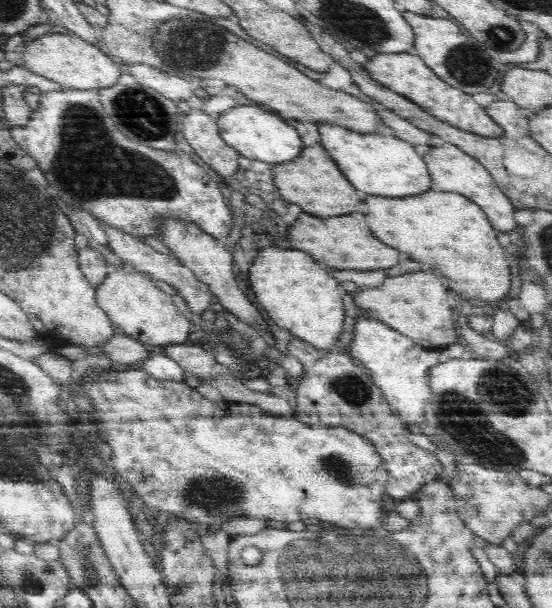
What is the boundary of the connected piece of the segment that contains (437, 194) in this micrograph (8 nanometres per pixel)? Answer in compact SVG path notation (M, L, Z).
M433 191L416 198L392 198L392 226L380 226L386 218L390 222L390 200L382 202L374 195L363 195L374 220L368 220L371 232L380 242L408 252L412 260L428 264L454 280L454 292L468 300L480 300L495 305L507 296L510 267L504 250L496 240L495 227L490 226L485 212L471 199L456 192Z

